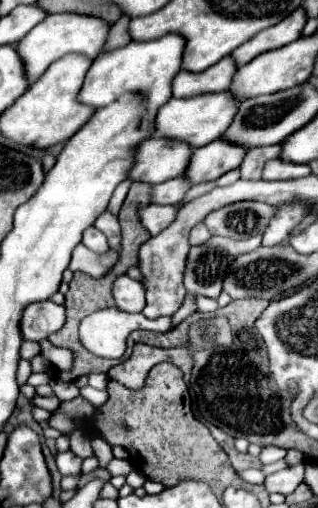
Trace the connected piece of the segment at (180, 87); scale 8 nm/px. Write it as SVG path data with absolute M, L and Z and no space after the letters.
M224 57L216 65L208 67L202 73L180 71L172 79L172 95L186 99L186 97L196 97L196 95L206 95L206 93L228 91L236 69L238 67L232 61L232 57Z

